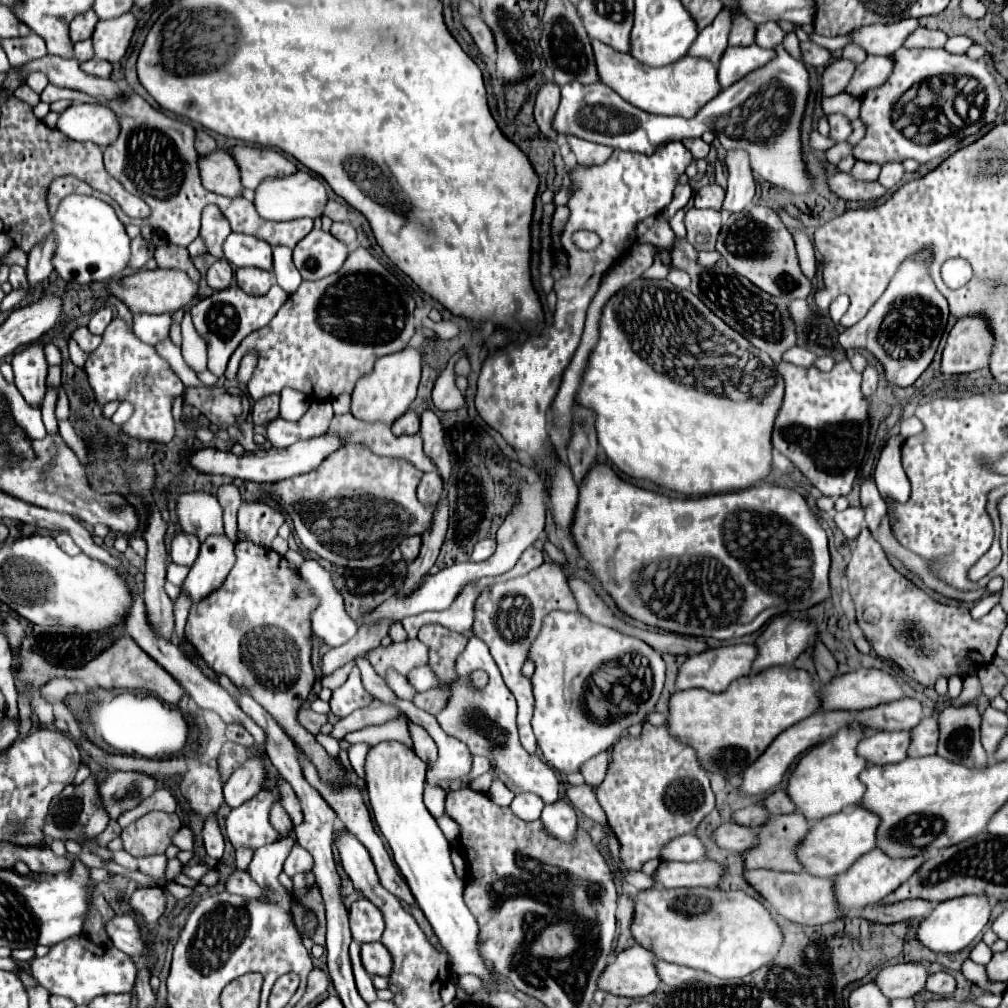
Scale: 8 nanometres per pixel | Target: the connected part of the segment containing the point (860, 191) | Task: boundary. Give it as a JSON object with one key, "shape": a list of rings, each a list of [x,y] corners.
{"shape":[[[839,171],[827,177],[827,187],[845,201],[875,201],[887,191],[877,181],[857,181],[849,173]]]}

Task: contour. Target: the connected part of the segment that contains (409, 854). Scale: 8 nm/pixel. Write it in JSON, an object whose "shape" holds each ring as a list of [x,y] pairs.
{"shape":[[[381,741],[381,743],[373,745],[373,747],[369,747],[367,757],[365,757],[365,785],[367,785],[367,793],[369,793],[369,805],[373,809],[373,817],[375,817],[375,823],[379,827],[379,831],[385,835],[387,843],[391,845],[393,859],[395,859],[397,867],[399,867],[401,875],[405,877],[409,889],[413,891],[413,895],[417,899],[417,905],[421,907],[421,911],[425,913],[429,923],[433,925],[433,931],[439,937],[441,945],[447,949],[453,973],[457,973],[457,975],[465,975],[465,973],[477,975],[485,983],[485,987],[483,987],[481,993],[471,995],[471,1001],[489,1005],[489,995],[495,991],[497,981],[491,975],[491,971],[487,969],[487,965],[485,965],[485,961],[483,961],[483,957],[479,953],[479,941],[477,941],[479,925],[477,925],[473,913],[463,903],[463,887],[465,887],[465,883],[453,871],[453,863],[451,863],[451,857],[449,857],[449,853],[451,853],[449,841],[445,839],[445,835],[437,827],[433,815],[427,811],[425,803],[423,803],[425,771],[427,771],[427,763],[423,763],[413,753],[413,749],[409,749],[407,745],[403,745],[399,741]]]}

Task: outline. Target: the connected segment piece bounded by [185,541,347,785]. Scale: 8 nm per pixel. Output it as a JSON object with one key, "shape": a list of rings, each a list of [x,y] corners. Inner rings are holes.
{"shape":[[[251,541],[235,543],[237,563],[229,571],[225,583],[215,589],[211,595],[203,597],[201,603],[193,603],[185,627],[185,637],[197,647],[197,653],[203,661],[217,673],[227,675],[233,685],[245,687],[247,693],[285,729],[285,733],[293,739],[297,749],[315,763],[319,777],[323,783],[345,783],[347,771],[339,757],[329,755],[303,725],[297,721],[297,713],[305,699],[309,697],[315,685],[315,669],[311,665],[311,611],[315,609],[315,595],[311,595],[311,587],[303,583],[303,577],[297,571],[291,571],[289,563],[275,553],[273,549],[259,547]]]}

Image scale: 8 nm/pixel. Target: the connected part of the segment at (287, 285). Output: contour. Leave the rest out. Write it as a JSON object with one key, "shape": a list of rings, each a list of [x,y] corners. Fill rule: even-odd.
{"shape":[[[275,247],[273,249],[273,273],[277,279],[277,285],[285,291],[285,293],[295,293],[297,287],[301,285],[301,275],[297,271],[297,267],[293,265],[291,259],[291,249],[289,247]]]}

